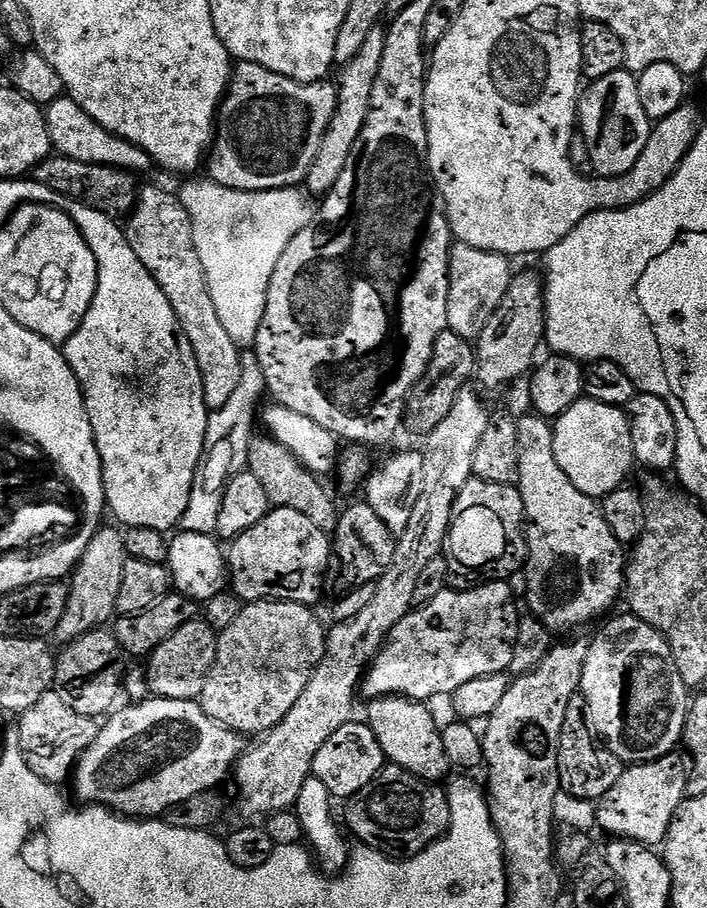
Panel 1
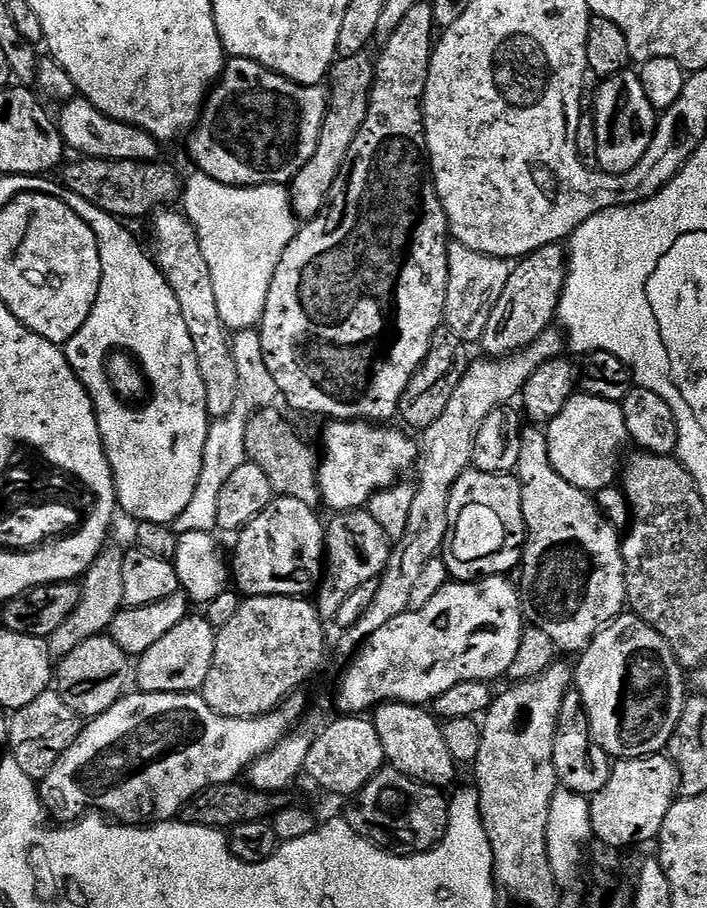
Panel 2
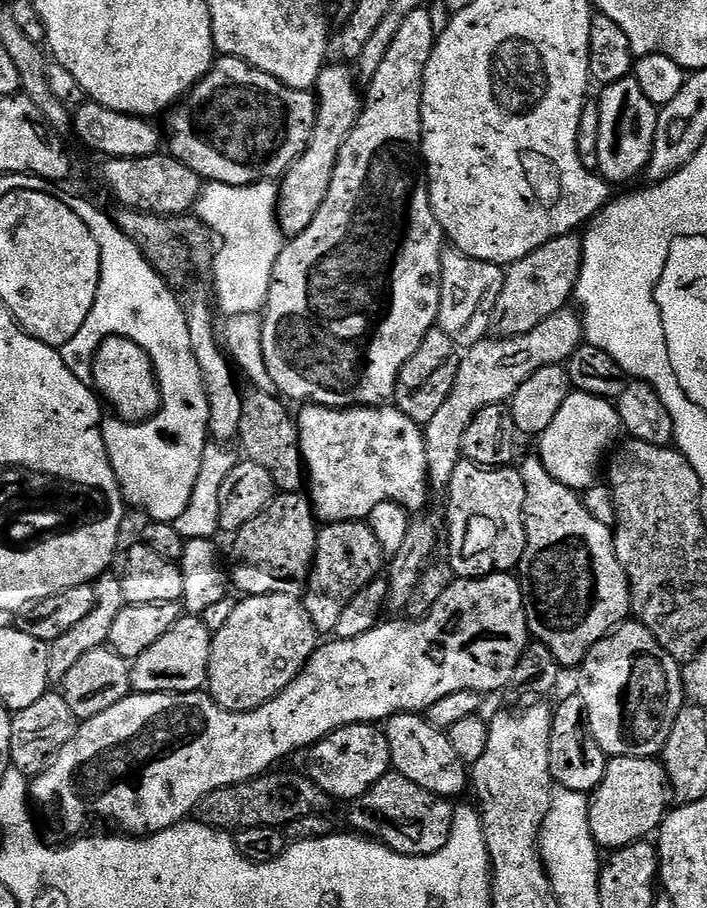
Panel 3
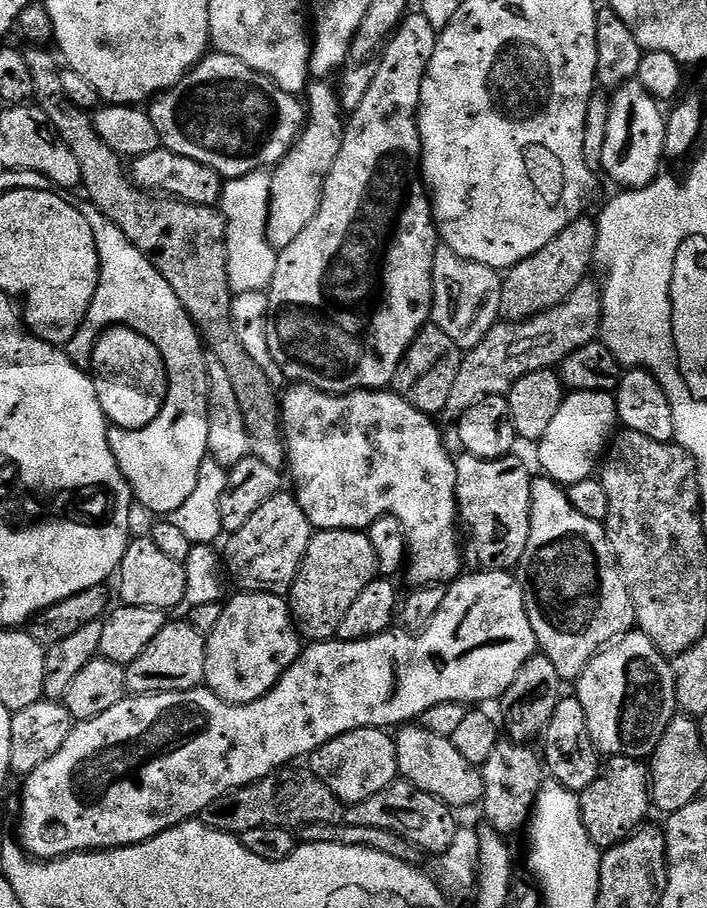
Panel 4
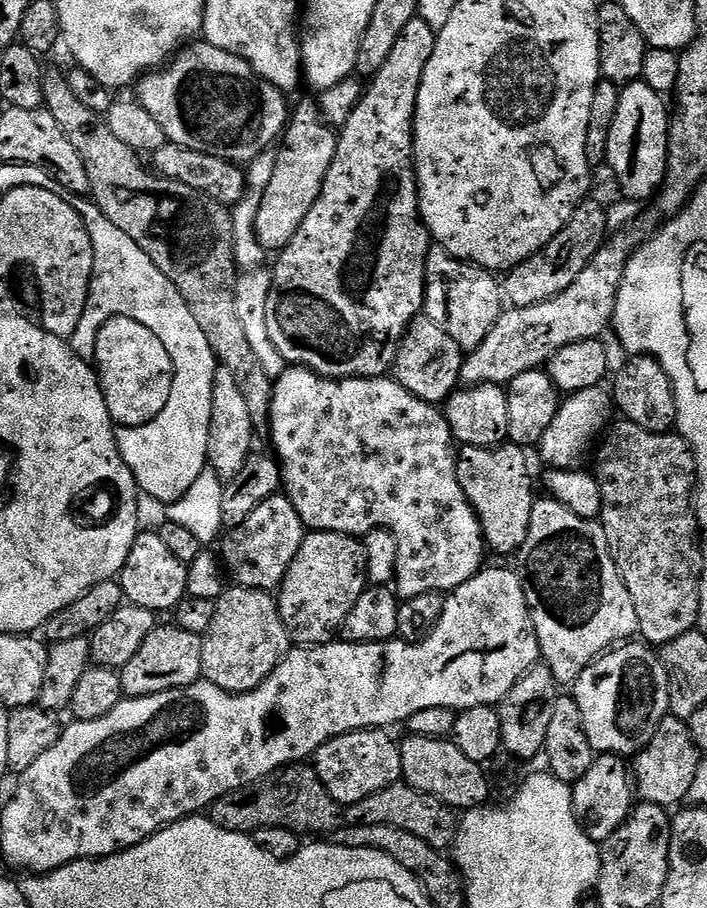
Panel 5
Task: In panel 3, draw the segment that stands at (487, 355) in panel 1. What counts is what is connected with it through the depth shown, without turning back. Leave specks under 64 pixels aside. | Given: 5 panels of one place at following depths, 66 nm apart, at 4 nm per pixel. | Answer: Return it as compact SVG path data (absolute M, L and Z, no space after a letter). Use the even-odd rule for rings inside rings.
M579 235L559 236L538 246L538 250L526 254L526 258L507 265L502 294L498 294L498 302L494 302L494 314L490 314L491 335L505 340L530 334L530 330L534 330L538 322L546 322L550 314L565 311L573 299L580 277L583 249L584 242Z

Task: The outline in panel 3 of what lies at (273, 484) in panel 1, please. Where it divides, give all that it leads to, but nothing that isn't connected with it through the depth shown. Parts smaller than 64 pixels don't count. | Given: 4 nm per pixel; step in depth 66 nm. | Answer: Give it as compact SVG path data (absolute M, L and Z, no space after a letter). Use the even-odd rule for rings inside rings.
M268 390L250 392L242 402L242 422L238 437L238 444L244 447L243 455L258 462L258 466L270 470L280 492L300 492L306 484L306 469L300 453L300 432L296 428L296 416L288 413L289 405L279 395Z

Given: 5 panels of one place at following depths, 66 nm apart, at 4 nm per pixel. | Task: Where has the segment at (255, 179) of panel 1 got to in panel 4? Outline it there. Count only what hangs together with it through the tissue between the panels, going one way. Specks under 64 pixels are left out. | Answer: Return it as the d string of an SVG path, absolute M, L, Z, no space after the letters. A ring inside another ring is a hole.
M217 51L205 55L204 59L199 60L192 70L186 73L176 85L155 97L147 105L146 111L154 122L154 130L158 130L160 143L163 147L170 149L174 154L182 154L182 158L194 158L194 162L202 162L202 166L210 166L210 170L214 170L225 181L236 180L240 176L245 176L251 172L275 169L276 165L282 162L282 158L286 158L286 154L294 146L296 139L299 138L306 119L305 105L297 97L291 96L289 92L284 92L273 80L266 78L261 72L255 72L253 68L246 66L238 58Z

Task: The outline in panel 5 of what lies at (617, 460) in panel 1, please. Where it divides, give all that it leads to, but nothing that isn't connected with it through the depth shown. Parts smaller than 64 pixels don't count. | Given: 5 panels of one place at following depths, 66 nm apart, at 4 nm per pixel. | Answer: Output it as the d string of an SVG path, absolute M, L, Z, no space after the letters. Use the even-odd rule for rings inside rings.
M603 387L587 388L581 392L571 393L561 403L558 414L554 414L554 422L550 422L550 427L547 428L546 434L542 434L538 445L541 458L548 463L547 467L549 469L579 469L583 465L580 463L583 462L584 455L588 451L590 451L589 453L593 451L594 445L601 439L605 429L609 427L610 421L613 419L613 417L611 418L612 412L614 416L613 397Z

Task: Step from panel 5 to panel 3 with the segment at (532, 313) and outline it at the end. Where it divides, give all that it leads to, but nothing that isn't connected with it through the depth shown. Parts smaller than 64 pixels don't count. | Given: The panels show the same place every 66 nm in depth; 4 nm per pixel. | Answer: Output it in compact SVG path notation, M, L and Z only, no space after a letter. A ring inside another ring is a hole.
M565 310L550 314L550 318L546 318L546 322L538 322L538 326L534 326L534 330L530 330L530 334L522 334L505 340L485 338L476 343L473 348L467 349L461 355L458 378L454 378L454 390L450 390L450 398L446 398L442 410L438 410L438 414L434 414L434 418L430 418L430 422L423 425L429 481L433 485L448 485L454 470L460 465L462 459L462 434L466 434L466 426L470 426L470 422L476 417L478 410L482 410L486 406L511 401L518 386L522 386L522 382L526 382L526 378L530 378L530 374L538 374L538 370L542 370L546 366L567 365L569 358L584 343L583 319L575 311Z

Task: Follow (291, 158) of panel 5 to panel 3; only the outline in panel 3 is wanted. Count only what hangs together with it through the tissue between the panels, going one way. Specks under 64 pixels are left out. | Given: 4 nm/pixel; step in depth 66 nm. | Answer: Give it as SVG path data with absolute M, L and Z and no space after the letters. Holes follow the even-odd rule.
M325 63L316 79L316 125L310 142L278 184L276 220L280 224L280 231L288 238L302 234L302 230L314 222L314 214L318 214L326 198L326 190L330 190L330 178L334 178L338 154L342 154L342 146L346 138L350 138L360 117L362 88L356 81L355 71L347 63L332 63Z

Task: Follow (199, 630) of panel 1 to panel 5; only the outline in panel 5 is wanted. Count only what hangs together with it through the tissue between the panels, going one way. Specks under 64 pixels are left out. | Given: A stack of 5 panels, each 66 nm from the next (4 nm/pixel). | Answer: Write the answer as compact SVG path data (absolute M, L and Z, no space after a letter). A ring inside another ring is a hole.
M175 623L158 626L142 642L138 654L126 662L124 668L119 669L120 681L125 697L142 698L162 694L170 690L182 690L186 686L195 684L202 677L202 639L190 634L190 630L177 628Z

